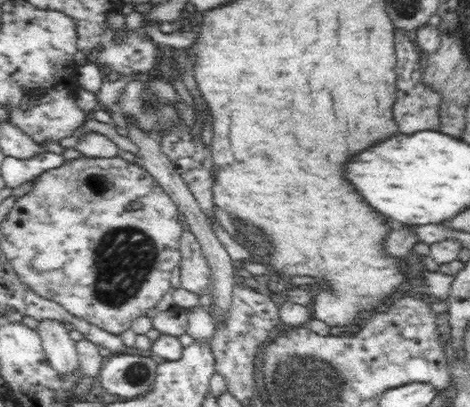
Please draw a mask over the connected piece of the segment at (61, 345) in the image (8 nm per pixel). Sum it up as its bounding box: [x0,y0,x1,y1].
[37,320,80,376]

